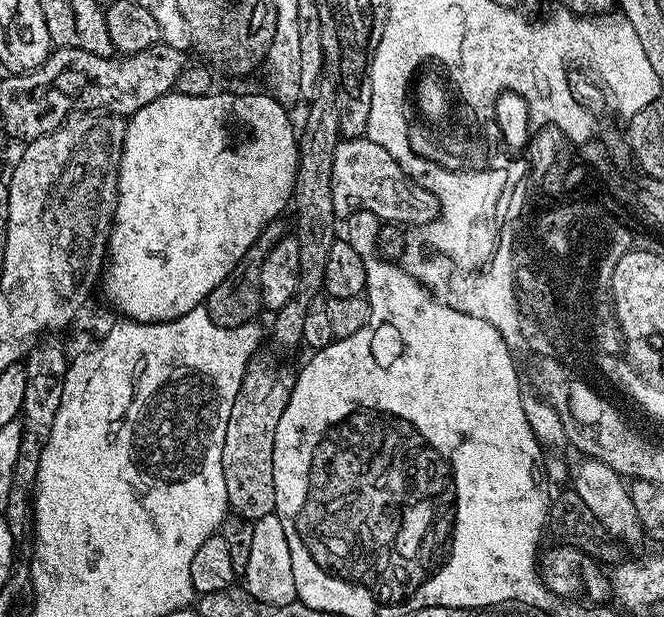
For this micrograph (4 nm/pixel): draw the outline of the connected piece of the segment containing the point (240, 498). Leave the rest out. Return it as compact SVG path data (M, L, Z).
M260 359L251 361L250 371L244 377L240 393L236 395L222 446L222 466L229 505L248 518L265 516L276 510L274 434L278 430L278 418L282 418L282 410L286 410L294 383L293 373L276 368L272 360Z

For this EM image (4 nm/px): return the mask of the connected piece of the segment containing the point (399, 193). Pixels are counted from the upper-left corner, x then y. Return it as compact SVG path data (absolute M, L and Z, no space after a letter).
M367 138L359 140L341 139L334 154L332 171L332 211L337 217L348 216L370 210L381 221L390 222L394 216L412 216L412 206L416 205L416 216L420 216L420 205L425 197L414 187L408 175L378 146Z

